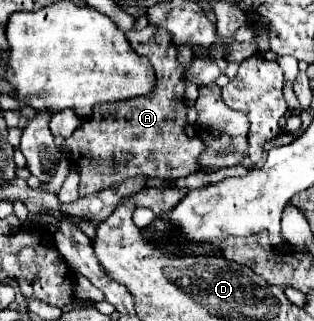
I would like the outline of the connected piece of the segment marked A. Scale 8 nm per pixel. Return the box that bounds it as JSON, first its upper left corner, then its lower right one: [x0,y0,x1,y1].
[61,25,204,197]

